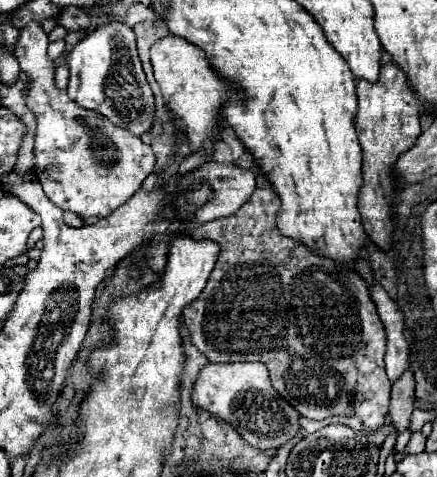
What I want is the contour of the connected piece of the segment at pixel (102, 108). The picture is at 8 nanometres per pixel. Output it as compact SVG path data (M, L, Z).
M105 18L95 28L85 30L85 36L65 56L65 64L69 66L67 96L73 102L103 114L113 124L123 126L137 136L143 136L151 128L155 118L153 92L145 80L137 54L137 36L131 26Z

